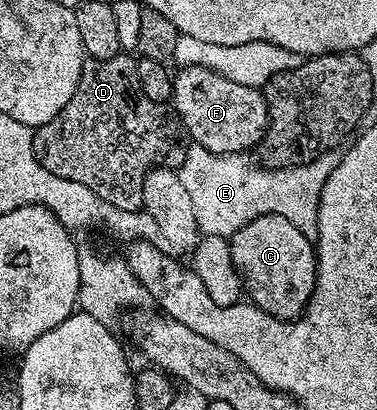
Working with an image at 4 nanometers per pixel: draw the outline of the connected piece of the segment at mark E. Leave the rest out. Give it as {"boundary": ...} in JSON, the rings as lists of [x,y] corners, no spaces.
{"boundary":[[[187,145],[184,164],[177,167],[180,180],[192,199],[192,209],[196,212],[199,235],[220,236],[227,240],[244,224],[256,220],[256,216],[284,216],[304,236],[312,240],[318,237],[318,205],[320,192],[332,176],[336,164],[340,164],[343,151],[335,148],[325,150],[302,166],[271,168],[256,163],[246,154],[217,154],[208,152],[203,146]]]}

